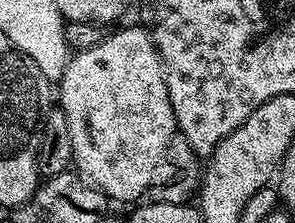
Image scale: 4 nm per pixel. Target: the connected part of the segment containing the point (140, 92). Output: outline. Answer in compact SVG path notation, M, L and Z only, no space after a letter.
M143 26L124 27L121 31L105 34L102 42L71 56L58 81L59 110L64 112L70 129L72 162L75 170L109 200L131 204L147 192L156 177L156 168L164 158L166 145L177 134L174 109L164 80L164 65L152 43L152 36Z

